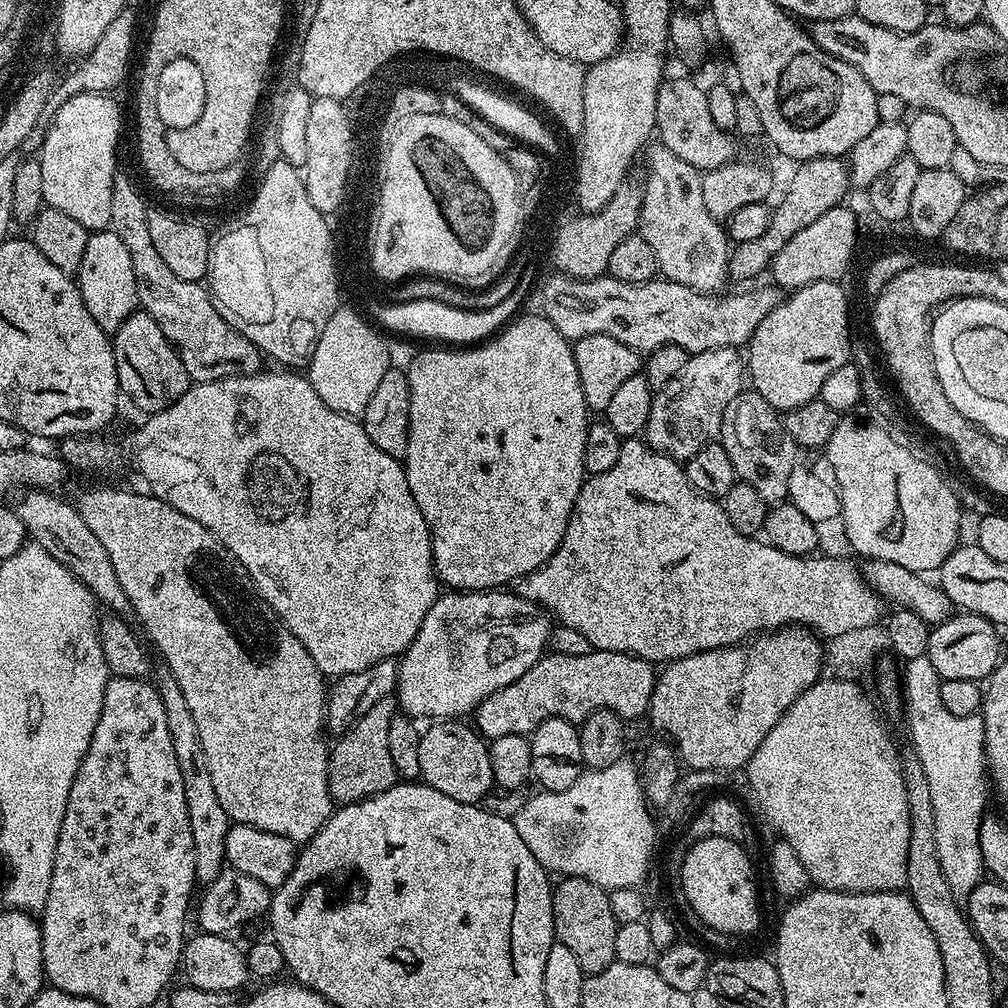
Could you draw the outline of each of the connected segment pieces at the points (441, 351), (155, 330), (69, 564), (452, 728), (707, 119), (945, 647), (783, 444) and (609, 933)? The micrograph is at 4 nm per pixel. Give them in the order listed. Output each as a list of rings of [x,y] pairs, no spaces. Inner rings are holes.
[[[523,316],[513,319],[507,327],[497,331],[491,339],[479,346],[468,346],[463,350],[436,346],[433,347],[436,348],[433,352],[418,353],[406,365],[410,386],[410,426],[406,454],[402,458],[404,473],[406,482],[410,482],[410,494],[414,494],[414,502],[418,502],[418,510],[422,510],[422,518],[426,518],[426,526],[430,530],[432,561],[439,583],[448,584],[444,586],[452,590],[500,590],[519,580],[521,576],[528,576],[538,570],[538,566],[545,564],[558,550],[568,529],[568,519],[574,510],[574,502],[586,479],[584,451],[590,410],[582,398],[582,382],[578,382],[578,366],[574,362],[572,344],[549,322],[547,316]]]
[[[137,310],[118,326],[111,337],[114,350],[114,362],[118,370],[120,391],[128,396],[144,411],[144,414],[162,412],[170,407],[178,397],[190,386],[186,366],[182,366],[182,358],[174,350],[174,346],[162,334],[162,329],[150,314]]]
[[[28,490],[23,493],[25,495],[20,501],[14,504],[16,516],[22,522],[24,531],[37,544],[42,546],[42,550],[46,550],[46,554],[50,554],[50,558],[54,558],[58,562],[62,562],[62,566],[66,566],[66,570],[70,570],[73,574],[84,583],[93,596],[101,605],[104,604],[109,613],[127,617],[132,612],[130,602],[126,598],[126,593],[122,590],[122,585],[118,583],[118,574],[114,574],[114,565],[110,562],[110,554],[106,554],[106,546],[102,546],[102,542],[98,542],[98,537],[94,534],[94,530],[90,530],[90,526],[86,526],[86,522],[82,522],[82,514],[78,514],[75,503],[62,500],[46,490]]]
[[[444,718],[432,722],[420,733],[418,748],[419,779],[434,790],[442,790],[454,802],[480,804],[485,795],[494,788],[492,763],[488,753],[488,744],[475,727],[468,728],[456,718]]]
[[[665,79],[658,90],[656,107],[656,132],[659,143],[670,154],[678,154],[682,162],[690,162],[701,173],[714,170],[718,166],[737,159],[736,144],[732,141],[733,133],[722,129],[710,115],[710,106],[706,106],[707,91],[699,88],[692,80]]]
[[[954,614],[943,620],[930,631],[927,658],[931,671],[941,680],[962,678],[977,682],[987,681],[989,674],[1002,659],[1000,640],[996,637],[996,632],[997,625],[981,616]]]
[[[742,390],[730,401],[722,414],[722,426],[718,443],[730,454],[737,477],[745,480],[771,506],[789,499],[788,483],[791,472],[798,465],[798,449],[786,434],[781,413],[762,398],[755,390]]]
[[[565,876],[559,882],[561,884],[555,885],[552,894],[556,940],[574,953],[578,966],[582,966],[588,976],[593,976],[616,963],[614,934],[618,925],[610,910],[608,892],[594,882],[577,876]]]

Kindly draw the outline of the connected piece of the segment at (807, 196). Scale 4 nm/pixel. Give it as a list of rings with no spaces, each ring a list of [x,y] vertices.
[[[819,156],[813,160],[806,160],[795,165],[796,173],[788,180],[788,189],[780,200],[780,205],[775,205],[772,213],[772,221],[759,238],[754,242],[742,242],[735,245],[730,252],[730,276],[735,280],[752,280],[769,271],[772,267],[772,259],[810,222],[822,218],[826,210],[841,207],[844,195],[850,191],[849,165],[838,156]]]

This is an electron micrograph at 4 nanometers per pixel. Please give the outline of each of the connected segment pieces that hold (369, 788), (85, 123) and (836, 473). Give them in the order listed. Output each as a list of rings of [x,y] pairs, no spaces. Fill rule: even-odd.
[[[388,700],[374,702],[371,710],[366,710],[366,714],[362,714],[362,718],[358,718],[358,722],[354,722],[350,731],[343,733],[337,739],[340,740],[337,744],[333,743],[331,745],[328,757],[328,789],[337,805],[356,804],[359,800],[365,800],[368,796],[377,796],[380,792],[390,790],[398,782],[394,758],[390,758],[390,750],[386,742],[388,727],[394,715],[393,709],[388,709],[389,706]]]
[[[83,92],[74,98],[70,98],[66,102],[62,102],[62,106],[52,117],[47,125],[44,141],[38,149],[38,159],[42,166],[42,194],[44,195],[44,204],[54,210],[62,210],[62,214],[67,214],[68,217],[76,219],[77,222],[82,222],[82,226],[89,230],[104,230],[112,223],[112,207],[110,206],[110,196],[112,194],[112,184],[116,181],[118,169],[116,169],[116,147],[120,144],[120,108],[112,101],[111,95],[103,92]]]
[[[852,418],[841,419],[839,426],[834,430],[830,442],[826,445],[828,452],[828,464],[832,467],[831,479],[840,495],[840,513],[842,521],[844,520],[844,536],[848,539],[848,544],[857,552],[858,555],[864,556],[868,560],[881,560],[882,562],[895,562],[898,566],[906,566],[906,570],[914,570],[921,574],[932,574],[939,569],[942,562],[961,543],[960,537],[960,500],[956,497],[956,492],[940,477],[940,472],[936,468],[931,468],[926,461],[920,456],[915,456],[910,449],[904,444],[899,444],[886,429],[885,425],[867,424],[864,420],[848,420]]]

